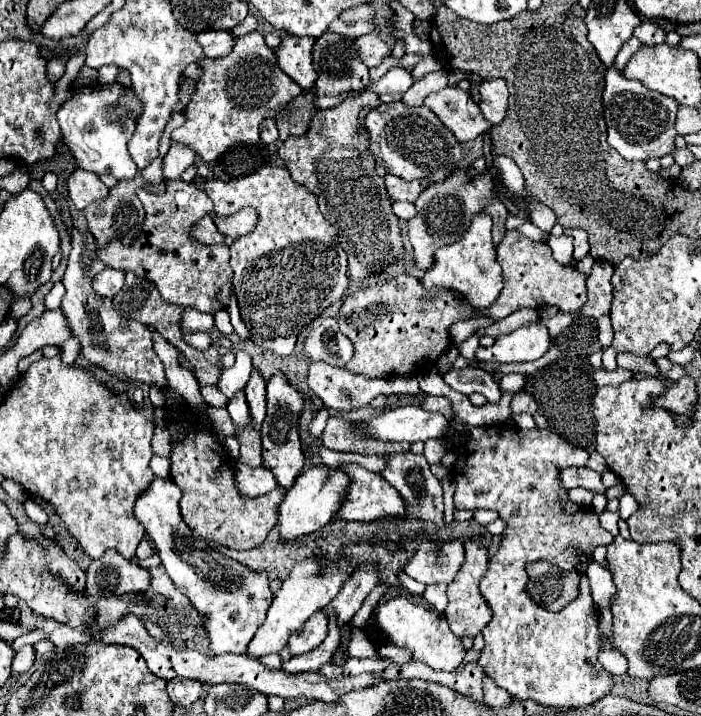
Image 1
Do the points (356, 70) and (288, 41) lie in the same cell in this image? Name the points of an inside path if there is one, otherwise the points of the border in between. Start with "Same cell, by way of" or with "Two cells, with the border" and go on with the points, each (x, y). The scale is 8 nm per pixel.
Two cells, with the border (311, 90), (312, 87), (315, 85), (316, 79), (319, 78), (318, 70), (315, 68), (314, 65), (314, 45), (316, 39)

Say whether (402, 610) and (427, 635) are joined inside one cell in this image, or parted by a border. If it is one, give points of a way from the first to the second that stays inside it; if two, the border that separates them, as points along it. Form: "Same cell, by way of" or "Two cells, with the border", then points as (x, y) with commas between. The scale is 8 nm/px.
Same cell, by way of (418, 623)

